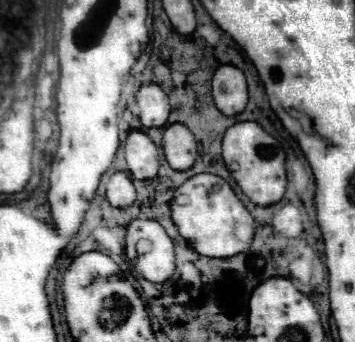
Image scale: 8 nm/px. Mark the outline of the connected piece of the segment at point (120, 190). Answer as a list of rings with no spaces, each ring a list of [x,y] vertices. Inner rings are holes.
[[[122,171],[114,173],[106,185],[106,197],[110,201],[112,207],[128,207],[134,203],[136,199],[136,191],[134,185],[130,181],[130,177]]]

